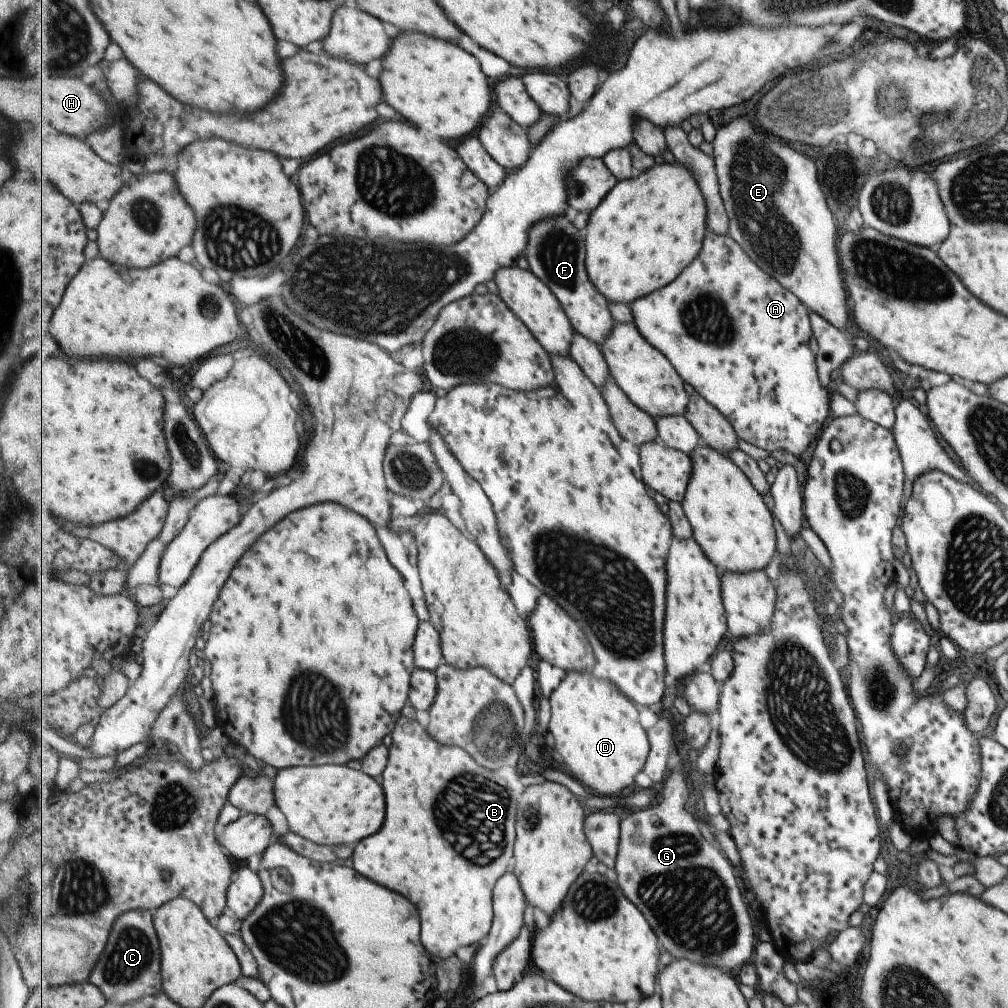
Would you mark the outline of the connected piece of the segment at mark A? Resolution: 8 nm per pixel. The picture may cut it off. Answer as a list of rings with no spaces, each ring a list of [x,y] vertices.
[[[708,231],[703,244],[703,251],[695,258],[695,262],[691,262],[691,266],[687,266],[687,272],[683,272],[678,279],[673,280],[663,290],[635,300],[629,308],[634,318],[633,322],[638,326],[643,336],[669,358],[683,380],[691,385],[698,394],[701,394],[709,404],[713,404],[733,424],[739,439],[769,453],[772,450],[783,450],[797,459],[807,458],[809,451],[814,446],[815,439],[829,421],[830,415],[830,392],[825,392],[823,390],[825,387],[819,383],[817,374],[815,374],[815,360],[813,360],[813,354],[809,350],[811,330],[809,330],[810,320],[807,320],[807,310],[791,290],[787,290],[777,278],[759,268],[735,238],[727,234],[715,234],[715,232]]]

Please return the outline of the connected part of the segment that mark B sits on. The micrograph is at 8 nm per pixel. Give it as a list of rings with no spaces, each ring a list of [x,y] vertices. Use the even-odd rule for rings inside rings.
[[[402,716],[392,733],[389,763],[382,775],[386,793],[386,823],[377,834],[357,844],[354,868],[369,880],[409,898],[419,908],[422,942],[437,959],[457,955],[459,948],[482,943],[493,927],[493,890],[509,870],[515,848],[519,800],[507,782],[479,766],[465,749],[445,746],[430,736],[417,720]],[[463,854],[501,854],[491,864],[473,862]]]

